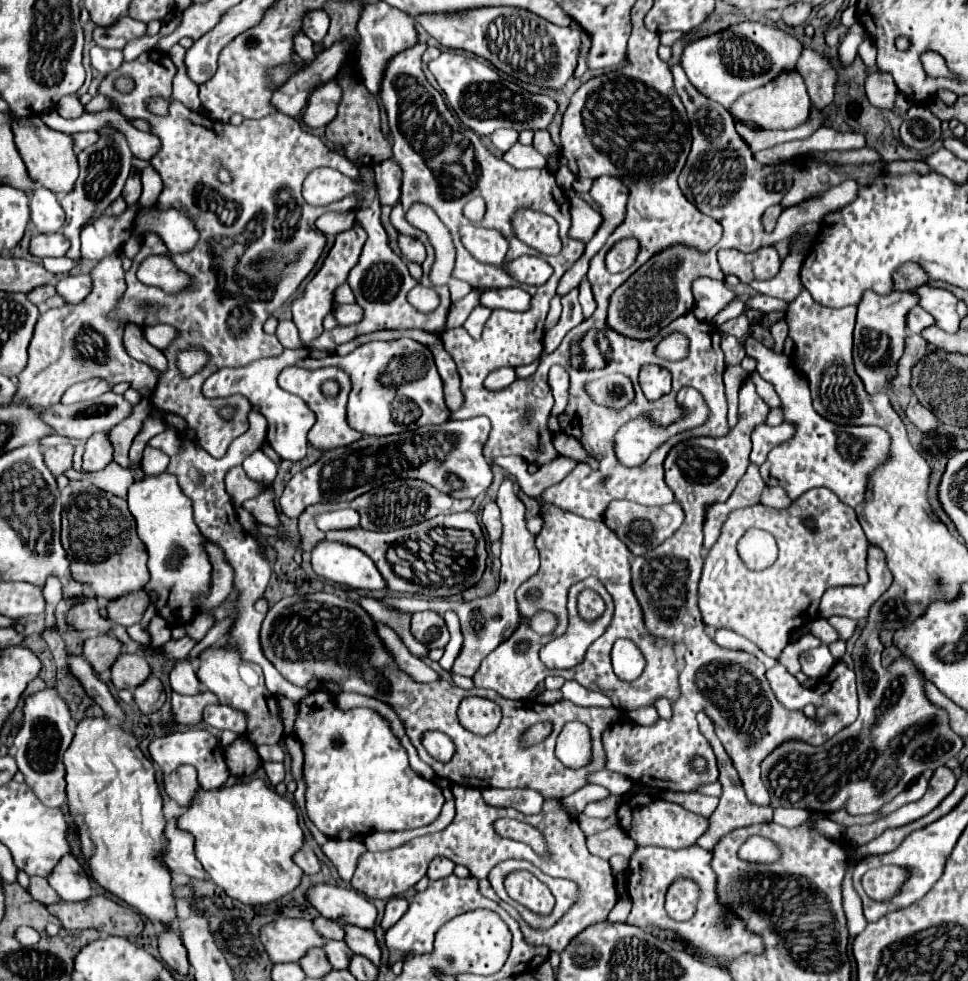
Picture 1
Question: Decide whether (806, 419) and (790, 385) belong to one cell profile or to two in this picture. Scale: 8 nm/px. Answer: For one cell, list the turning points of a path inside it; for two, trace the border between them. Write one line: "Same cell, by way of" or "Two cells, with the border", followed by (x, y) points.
Same cell, by way of (793, 405)

